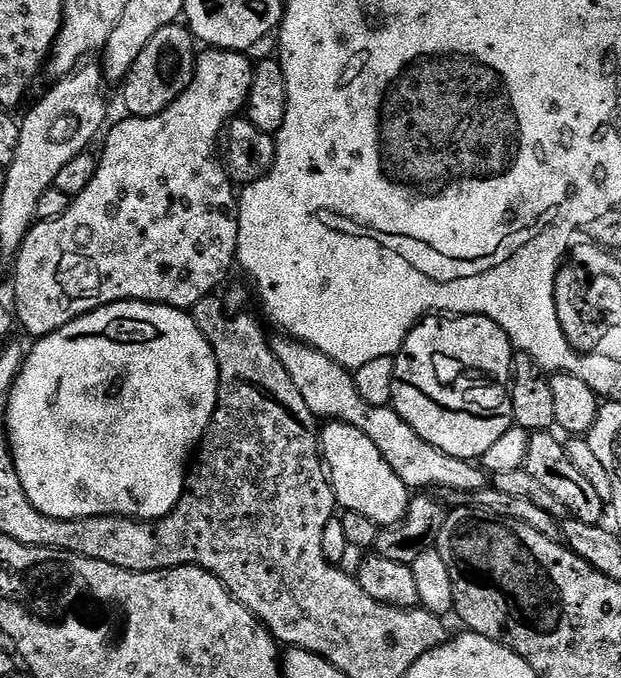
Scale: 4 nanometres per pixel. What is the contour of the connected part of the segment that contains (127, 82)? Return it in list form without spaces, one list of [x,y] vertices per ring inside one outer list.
[[[183,23],[167,24],[162,30],[158,30],[158,34],[154,34],[154,38],[146,42],[146,50],[138,54],[134,66],[128,71],[128,77],[122,82],[127,115],[143,118],[157,116],[167,110],[196,76],[197,55],[197,41]]]

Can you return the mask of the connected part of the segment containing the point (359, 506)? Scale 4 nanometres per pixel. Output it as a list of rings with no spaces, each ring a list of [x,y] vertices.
[[[340,421],[327,423],[320,428],[320,451],[341,509],[364,514],[381,526],[397,524],[408,513],[411,491],[394,473],[373,440],[357,427]]]

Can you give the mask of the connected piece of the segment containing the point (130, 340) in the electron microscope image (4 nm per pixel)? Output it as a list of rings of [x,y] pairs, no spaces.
[[[119,300],[113,304],[107,304],[101,308],[95,308],[94,311],[80,316],[74,322],[70,322],[66,326],[62,326],[58,331],[51,332],[48,336],[41,336],[35,341],[33,348],[27,349],[24,357],[24,365],[20,367],[20,373],[16,376],[16,381],[12,387],[12,393],[8,399],[8,447],[12,449],[12,457],[14,458],[14,466],[18,470],[18,478],[22,482],[22,490],[26,490],[26,498],[30,498],[30,502],[42,514],[46,514],[50,518],[58,518],[59,520],[81,520],[82,518],[90,518],[91,516],[131,516],[134,520],[160,520],[166,514],[170,514],[174,510],[174,506],[178,506],[178,502],[184,493],[184,482],[188,479],[190,471],[190,461],[193,459],[194,453],[200,447],[200,441],[208,432],[208,427],[212,421],[212,415],[216,409],[218,402],[218,386],[220,385],[220,362],[217,352],[212,349],[210,342],[202,334],[202,330],[195,324],[191,315],[187,311],[179,308],[171,308],[165,304],[145,304],[143,300]]]

